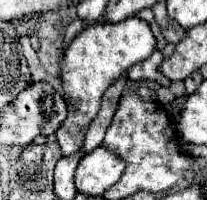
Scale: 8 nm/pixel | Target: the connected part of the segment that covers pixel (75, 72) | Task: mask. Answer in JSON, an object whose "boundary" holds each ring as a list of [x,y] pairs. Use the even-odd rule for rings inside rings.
{"boundary":[[[128,18],[120,24],[94,24],[82,30],[68,50],[60,58],[62,82],[64,82],[64,98],[68,104],[68,116],[56,132],[58,144],[62,148],[62,156],[74,156],[82,150],[86,132],[90,122],[96,118],[100,110],[100,98],[104,92],[120,80],[134,64],[146,60],[156,50],[156,36],[150,30],[150,24],[140,18]]]}

